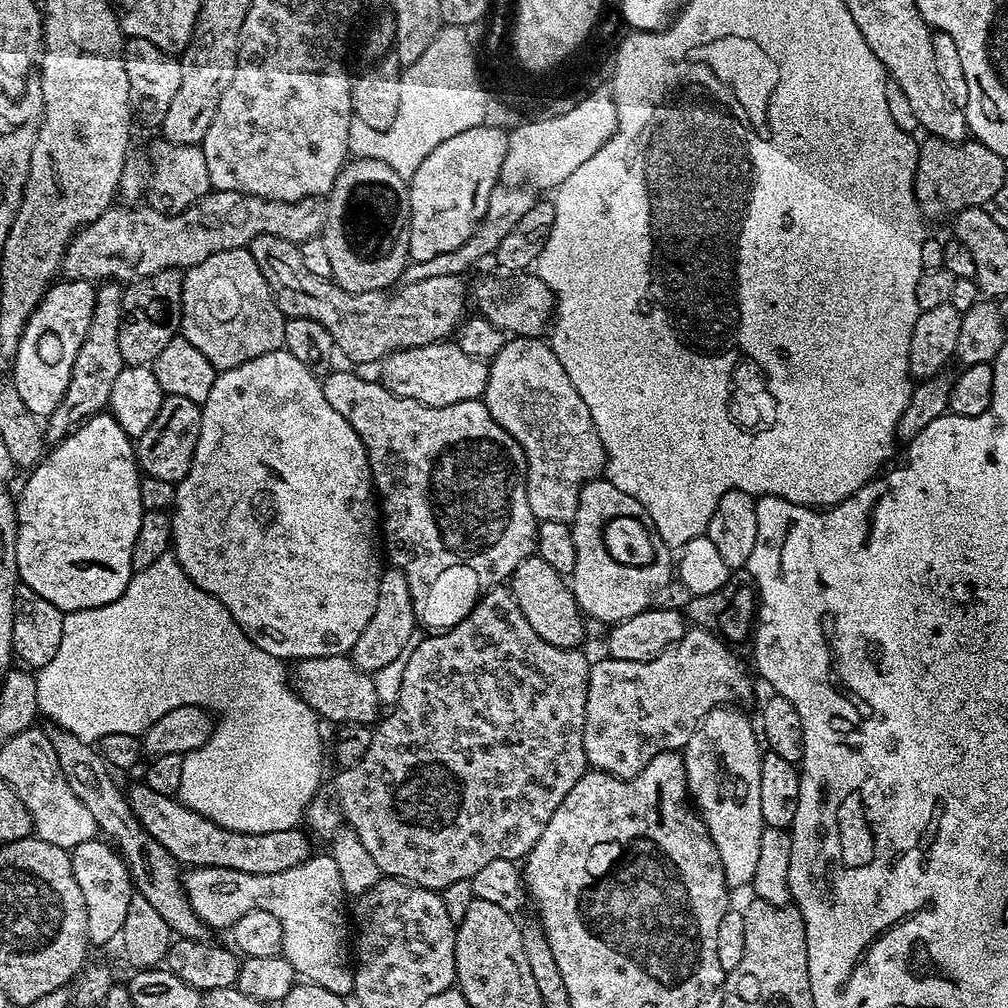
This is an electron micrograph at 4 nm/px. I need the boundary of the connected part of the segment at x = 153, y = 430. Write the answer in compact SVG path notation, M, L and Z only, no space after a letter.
M165 395L158 410L158 418L150 422L146 434L138 437L135 445L138 467L146 476L153 476L175 485L190 470L194 450L198 446L198 434L202 426L201 405L190 402L190 398Z

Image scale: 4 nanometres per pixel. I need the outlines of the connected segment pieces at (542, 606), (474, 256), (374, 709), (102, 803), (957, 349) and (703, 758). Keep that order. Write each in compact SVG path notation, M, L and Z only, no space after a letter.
M535 554L527 556L522 563L512 572L510 587L522 614L526 614L526 622L534 626L534 634L550 646L559 648L581 647L584 640L584 623L586 617L580 611L576 596L573 594L569 581L554 570L554 566L542 562L542 558Z
M499 184L491 192L492 201L488 203L488 212L480 220L480 224L475 228L470 238L454 251L447 251L445 254L438 254L435 258L409 263L404 270L403 281L413 283L425 281L426 278L463 275L467 269L484 256L493 255L498 246L502 244L502 239L510 234L510 230L517 225L519 219L530 210L537 202L537 193L528 186Z
M348 656L299 661L294 668L294 684L304 701L325 721L333 720L336 726L345 722L372 726L381 719L382 701L376 689L375 679L369 673L360 671Z
M56 730L56 733L53 731L50 737L54 754L58 754L58 766L62 766L62 774L66 774L70 790L78 794L82 806L90 810L97 829L111 841L124 863L128 865L135 891L158 910L177 937L185 940L205 939L210 929L207 924L201 922L198 914L194 914L190 906L188 895L184 892L181 865L176 863L175 857L166 850L166 846L162 846L162 842L148 835L142 822L138 822L125 789L123 787L120 789L116 785L117 777L113 769L105 764L99 751L91 743L79 740L63 730Z
M981 300L963 313L960 333L950 358L944 362L942 368L938 370L938 374L921 379L913 387L910 402L906 402L906 410L902 410L902 418L896 427L897 441L912 441L915 436L922 434L922 430L926 430L926 426L930 426L930 422L934 422L934 418L948 412L950 390L954 390L954 382L958 373L968 370L971 366L991 363L996 359L998 350L1006 342L1004 316L996 304L999 303Z
M725 706L715 708L701 720L699 729L683 748L684 777L688 780L688 794L698 809L698 815L708 828L708 836L718 850L722 862L722 874L729 889L747 889L754 878L754 869L758 866L758 849L762 843L762 834L766 827L762 818L762 770L760 758L762 744L757 729L739 712L739 707Z

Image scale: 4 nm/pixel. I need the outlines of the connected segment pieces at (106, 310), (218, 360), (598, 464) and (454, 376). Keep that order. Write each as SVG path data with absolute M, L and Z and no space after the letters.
M105 281L96 288L94 312L91 314L90 327L78 354L75 355L74 370L70 374L70 386L62 402L46 420L46 436L49 441L59 442L72 432L77 432L86 421L101 415L108 408L110 390L114 390L116 372L116 352L118 350L118 326L116 320L116 292L121 288L117 281Z
M248 248L210 254L183 273L179 335L220 372L284 348L283 310Z
M517 336L504 343L502 350L497 356L492 357L490 361L490 375L488 385L482 397L482 403L490 410L490 414L493 418L522 446L524 457L528 463L526 498L530 498L530 510L536 515L537 521L545 520L546 522L562 522L566 524L576 516L578 502L580 501L580 491L582 491L590 481L605 475L606 461L604 459L602 438L598 438L598 430L594 426L594 418L590 418L590 410L586 406L586 402L582 402L582 394L578 394L578 390L574 390L574 382L570 382L570 374L566 374L566 370L562 370L562 362L558 362L551 343L544 341L543 344L542 341L543 339L533 338L531 336Z
M455 342L427 344L417 348L401 348L399 352L393 352L391 356L383 361L382 372L384 368L384 377L382 377L382 383L394 394L398 394L402 398L414 398L432 408L456 404L456 398L458 398L458 402L462 402L462 398L466 398L462 394L464 392L464 372L460 368L458 354L462 354L462 349Z

